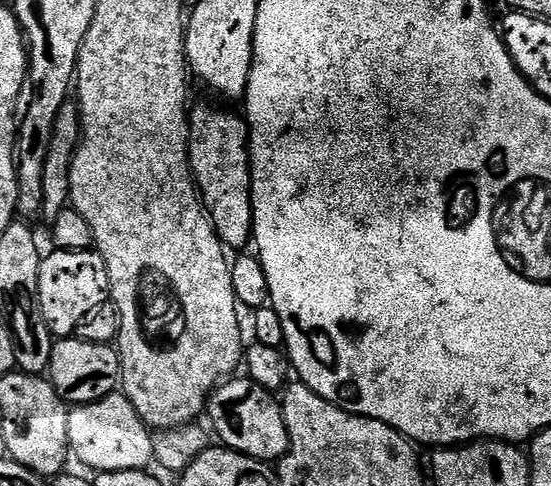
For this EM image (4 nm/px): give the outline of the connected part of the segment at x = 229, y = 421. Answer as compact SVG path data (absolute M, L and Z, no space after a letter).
M231 377L215 387L208 404L209 426L212 431L214 426L213 434L222 438L219 439L221 446L239 451L250 459L260 459L267 465L273 464L290 450L290 438L279 396L256 385L256 381L249 377L238 378Z

